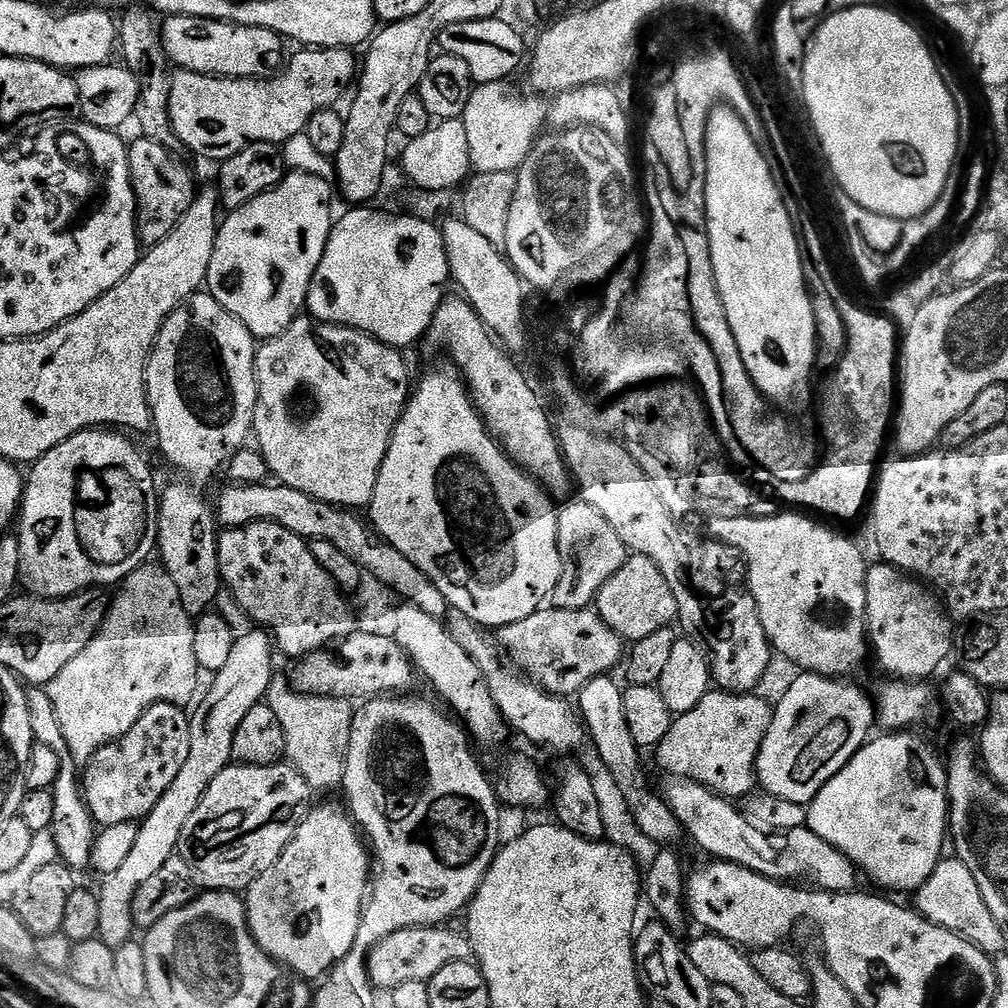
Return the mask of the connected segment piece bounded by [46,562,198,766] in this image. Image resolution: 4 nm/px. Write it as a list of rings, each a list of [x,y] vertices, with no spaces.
[[[149,562],[143,568],[135,568],[119,585],[120,593],[114,596],[108,609],[108,617],[100,627],[100,633],[91,640],[46,686],[54,714],[58,716],[58,726],[62,728],[62,738],[66,738],[67,755],[73,756],[80,766],[88,763],[102,746],[122,739],[126,730],[150,710],[155,704],[178,704],[188,706],[193,703],[196,692],[198,669],[194,658],[194,638],[196,629],[193,617],[182,606],[178,590],[170,574],[162,566]]]

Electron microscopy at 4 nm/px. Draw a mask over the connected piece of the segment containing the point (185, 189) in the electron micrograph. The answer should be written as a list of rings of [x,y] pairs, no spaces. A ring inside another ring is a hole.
[[[136,138],[128,144],[128,166],[136,195],[136,230],[145,249],[161,244],[172,233],[194,195],[191,176],[172,155],[173,149],[153,140]]]

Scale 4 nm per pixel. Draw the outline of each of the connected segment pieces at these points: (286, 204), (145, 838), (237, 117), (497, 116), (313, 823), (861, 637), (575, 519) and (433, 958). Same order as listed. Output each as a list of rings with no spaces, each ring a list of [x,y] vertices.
[[[289,171],[278,186],[258,194],[258,198],[246,202],[246,206],[231,209],[219,225],[214,254],[210,258],[207,291],[261,341],[267,342],[283,334],[305,307],[308,287],[318,270],[318,262],[322,262],[326,242],[334,227],[334,215],[328,205],[332,200],[328,187],[329,181],[322,178]]]
[[[251,630],[245,637],[233,639],[226,666],[214,673],[208,693],[204,697],[201,695],[200,705],[198,700],[191,709],[190,751],[186,753],[186,762],[182,762],[182,770],[178,770],[166,794],[158,798],[158,806],[154,806],[148,817],[139,821],[138,838],[130,849],[130,855],[126,857],[126,863],[107,877],[105,884],[108,885],[99,895],[101,926],[98,936],[105,944],[123,946],[133,939],[132,907],[138,890],[153,874],[158,874],[162,866],[166,866],[169,858],[177,855],[182,826],[186,826],[190,814],[198,810],[198,802],[202,802],[206,790],[210,790],[210,782],[214,782],[214,778],[218,778],[218,774],[222,774],[222,770],[233,763],[234,734],[238,734],[238,726],[245,720],[246,714],[250,714],[250,710],[254,710],[254,706],[261,704],[267,697],[272,684],[272,652],[274,644],[267,631]]]
[[[308,48],[300,50],[296,57],[287,61],[286,67],[279,74],[273,75],[271,78],[261,78],[258,80],[233,80],[231,78],[217,78],[215,76],[203,76],[197,72],[177,71],[171,77],[168,86],[168,118],[172,124],[172,129],[176,135],[177,141],[181,145],[185,144],[190,151],[196,156],[205,156],[208,160],[216,160],[215,162],[223,162],[228,160],[234,154],[238,154],[242,150],[246,150],[251,144],[274,144],[283,146],[290,138],[294,138],[294,134],[305,131],[310,122],[310,118],[319,112],[329,111],[333,107],[332,103],[343,94],[348,88],[348,83],[355,81],[358,76],[358,56],[351,48]]]
[[[503,83],[477,85],[461,116],[469,141],[471,166],[475,173],[513,172],[524,164],[529,150],[547,121],[547,103],[534,96],[517,98],[504,89]]]
[[[318,804],[304,817],[276,865],[247,889],[246,903],[248,925],[269,956],[281,965],[289,964],[300,976],[323,977],[350,951],[358,934],[360,913],[370,891],[370,852],[351,815],[341,805],[340,809],[336,804]]]
[[[796,514],[800,516],[764,516],[759,518],[744,517],[737,520],[720,520],[718,527],[711,535],[719,540],[721,544],[735,548],[742,557],[746,565],[746,588],[754,598],[756,609],[760,615],[760,621],[764,627],[764,632],[768,635],[768,643],[772,645],[777,653],[780,652],[792,664],[797,664],[800,670],[804,672],[815,672],[818,676],[827,676],[829,678],[848,678],[851,672],[859,666],[864,660],[864,644],[866,648],[866,586],[864,578],[866,575],[866,563],[860,557],[860,552],[844,536],[839,536],[836,532],[831,532],[828,528],[823,528],[820,524],[815,524],[812,520],[807,520],[807,515]]]
[[[579,498],[572,499],[564,502],[569,502],[569,504],[559,505],[556,517],[560,577],[558,578],[558,586],[554,586],[552,591],[550,604],[554,608],[577,612],[595,605],[598,590],[602,590],[602,586],[606,586],[606,582],[610,582],[610,578],[614,578],[614,574],[618,574],[618,570],[622,570],[622,566],[628,560],[630,553],[628,547],[622,542],[622,538],[618,538],[614,526],[610,526],[610,522],[606,522],[606,518],[602,518],[602,514],[598,514],[598,510],[594,510],[594,506],[590,506]]]
[[[448,926],[431,928],[407,928],[390,934],[390,938],[382,938],[378,946],[372,948],[368,955],[367,972],[372,979],[373,989],[391,990],[406,982],[430,981],[442,966],[450,966],[450,962],[472,960],[472,944],[463,931],[451,932]]]

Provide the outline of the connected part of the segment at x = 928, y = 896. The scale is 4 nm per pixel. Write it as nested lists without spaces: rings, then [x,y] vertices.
[[[941,859],[934,874],[930,874],[930,878],[926,878],[924,885],[916,889],[914,899],[916,899],[915,911],[920,915],[925,916],[930,922],[966,938],[987,956],[995,958],[1005,951],[1006,937],[1002,934],[998,922],[994,922],[994,914],[990,914],[990,910],[982,898],[982,890],[978,890],[978,882],[974,882],[974,874],[970,874],[970,870],[966,870],[966,866],[961,860]]]

